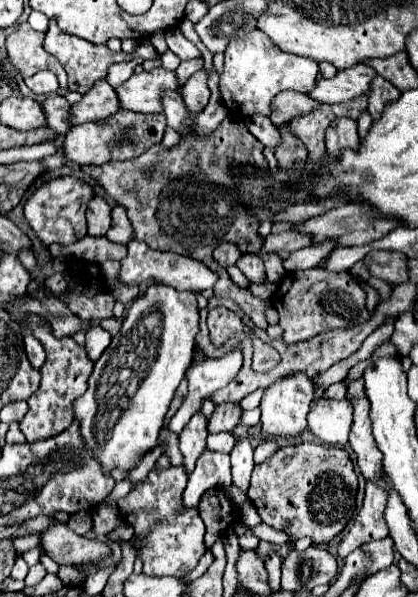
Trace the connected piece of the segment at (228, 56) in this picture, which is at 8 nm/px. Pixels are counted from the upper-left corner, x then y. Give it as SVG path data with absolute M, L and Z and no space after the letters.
M255 29L245 37L233 39L225 49L225 73L221 75L219 87L227 109L231 113L237 113L237 117L251 119L255 113L269 117L271 101L277 93L289 89L299 93L309 93L317 83L317 75L319 75L317 61L277 49L277 45L273 45L273 41L265 37L265 33Z

